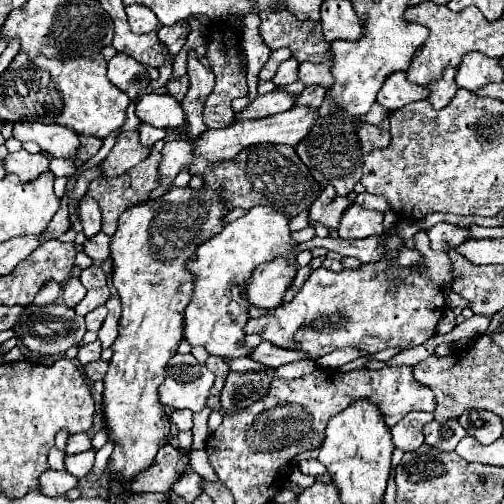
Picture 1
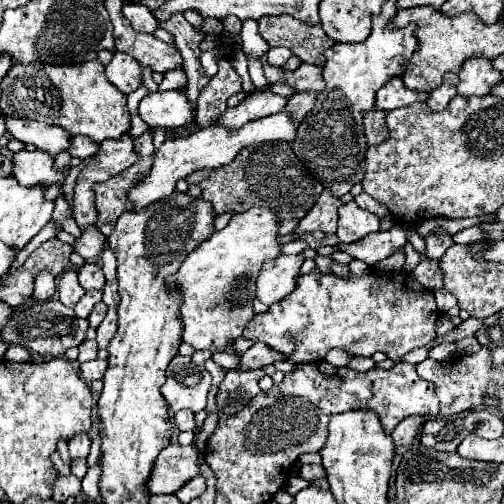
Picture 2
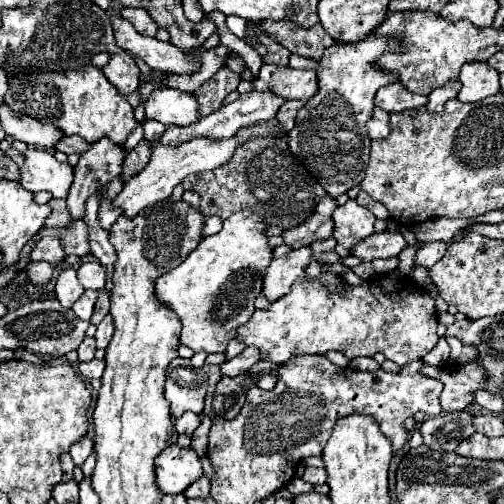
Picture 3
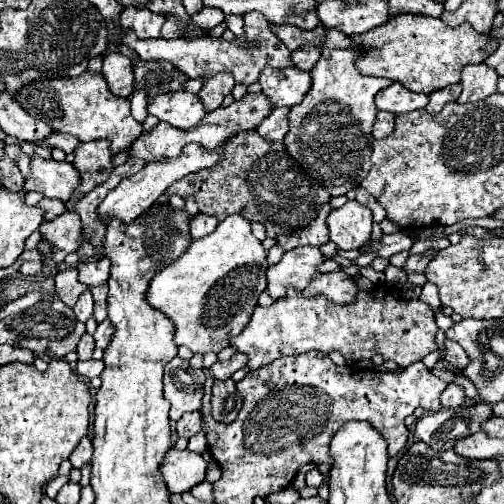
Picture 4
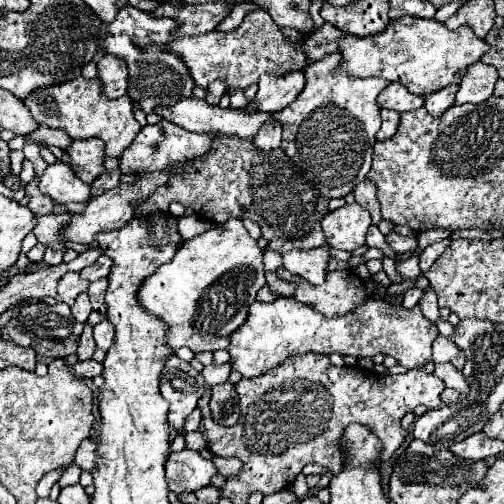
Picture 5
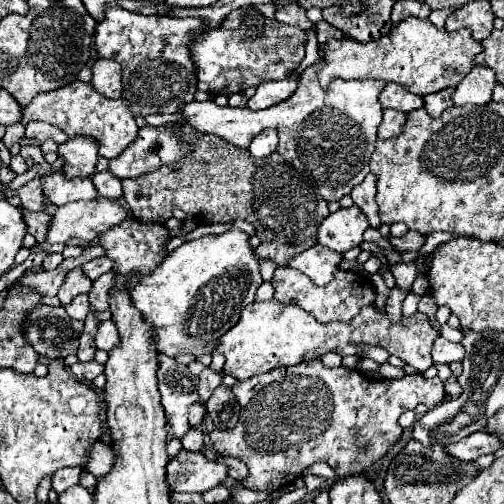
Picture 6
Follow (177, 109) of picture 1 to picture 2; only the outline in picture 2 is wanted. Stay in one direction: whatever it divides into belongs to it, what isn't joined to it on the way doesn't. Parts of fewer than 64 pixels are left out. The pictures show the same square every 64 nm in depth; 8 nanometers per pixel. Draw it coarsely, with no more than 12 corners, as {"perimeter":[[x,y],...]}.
{"perimeter":[[180,90],[152,92],[140,102],[148,126],[182,128],[194,106]]}

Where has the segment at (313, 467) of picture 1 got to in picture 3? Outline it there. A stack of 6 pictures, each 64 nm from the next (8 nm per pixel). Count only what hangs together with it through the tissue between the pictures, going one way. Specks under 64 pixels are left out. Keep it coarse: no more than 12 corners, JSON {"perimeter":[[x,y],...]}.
{"perimeter":[[306,468],[302,480],[312,486],[326,482],[324,468]]}

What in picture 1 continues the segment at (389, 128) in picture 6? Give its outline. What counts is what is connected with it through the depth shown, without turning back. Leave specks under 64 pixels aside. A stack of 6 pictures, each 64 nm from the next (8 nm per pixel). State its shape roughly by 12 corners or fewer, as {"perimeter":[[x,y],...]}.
{"perimeter":[[388,120],[362,122],[358,128],[364,152],[390,144]]}

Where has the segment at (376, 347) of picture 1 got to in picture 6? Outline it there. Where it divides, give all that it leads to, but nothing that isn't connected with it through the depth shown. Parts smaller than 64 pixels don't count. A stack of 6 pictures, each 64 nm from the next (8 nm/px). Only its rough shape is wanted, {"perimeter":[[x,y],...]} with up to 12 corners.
{"perimeter":[[276,300],[244,308],[220,338],[224,374],[246,380],[326,352],[382,346],[422,372],[438,332],[376,306],[320,324]]}

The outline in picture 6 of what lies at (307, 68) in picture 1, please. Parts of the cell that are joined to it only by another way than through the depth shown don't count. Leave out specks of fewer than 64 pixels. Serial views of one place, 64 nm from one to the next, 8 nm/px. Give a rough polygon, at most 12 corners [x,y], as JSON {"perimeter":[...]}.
{"perimeter":[[296,78],[264,82],[248,100],[250,110],[270,108],[296,90]]}

